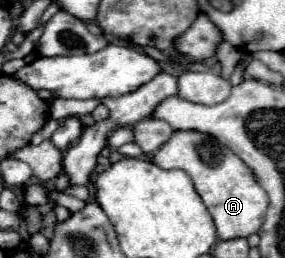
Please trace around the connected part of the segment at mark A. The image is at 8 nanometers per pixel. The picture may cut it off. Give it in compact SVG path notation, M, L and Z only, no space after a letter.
M175 130L173 136L153 154L151 162L159 168L179 168L191 176L197 194L213 216L219 240L247 238L259 232L269 198L255 182L247 164L229 148L219 144L213 136L193 130Z

